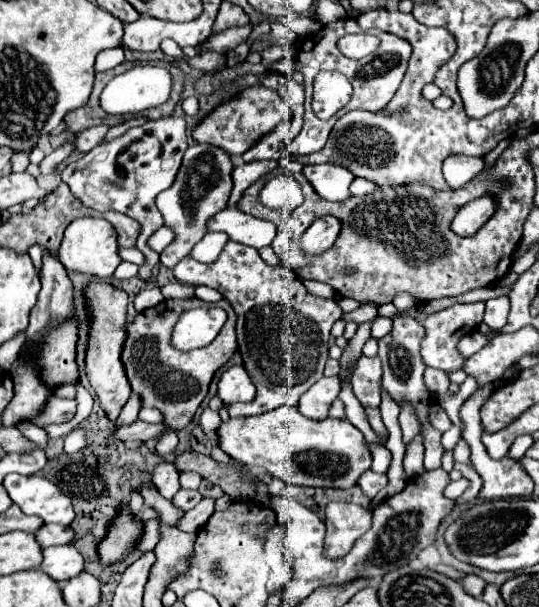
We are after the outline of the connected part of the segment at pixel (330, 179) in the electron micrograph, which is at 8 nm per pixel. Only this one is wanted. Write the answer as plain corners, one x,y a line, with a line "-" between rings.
325,163
325,165
305,165
303,175
313,185
313,189
329,201
343,201
351,197
349,185
353,183
355,175
351,175
341,165

